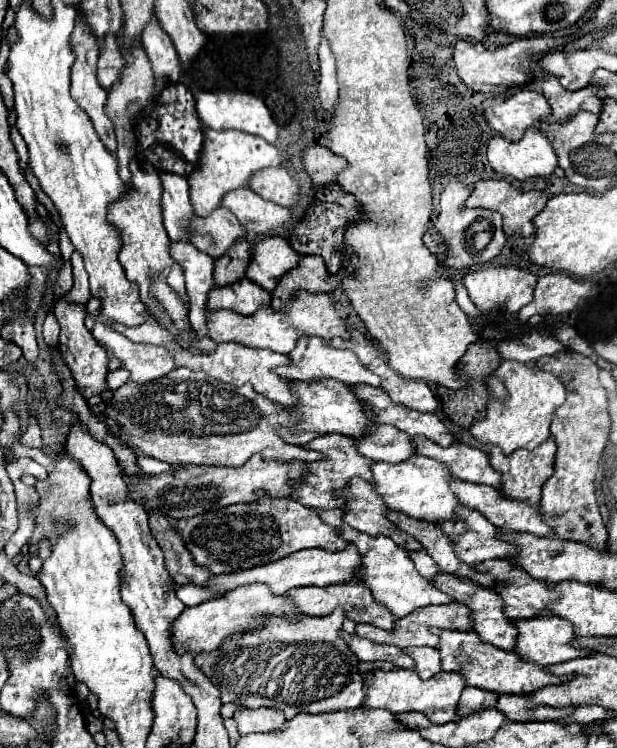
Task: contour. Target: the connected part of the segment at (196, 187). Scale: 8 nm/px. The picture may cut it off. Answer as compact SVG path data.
M202 126L204 130L204 150L200 152L200 170L188 178L190 182L190 202L198 216L208 216L214 208L220 206L220 200L226 192L244 188L248 178L260 168L280 166L280 152L264 138L240 132L240 130L212 130L210 126Z

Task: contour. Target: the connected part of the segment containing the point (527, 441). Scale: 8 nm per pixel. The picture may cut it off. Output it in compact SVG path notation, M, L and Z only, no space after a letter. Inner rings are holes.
M512 360L502 362L496 370L496 376L504 380L506 388L510 390L510 396L504 402L498 402L496 398L492 398L488 402L486 418L476 420L470 428L472 436L478 442L500 446L506 456L518 448L534 450L536 446L540 446L542 442L546 442L550 438L550 430L548 430L550 418L552 418L554 410L564 402L562 382L548 372L534 370L530 364L512 362Z

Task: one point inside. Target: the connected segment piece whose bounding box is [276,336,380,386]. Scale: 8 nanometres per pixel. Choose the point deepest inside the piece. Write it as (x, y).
(312, 359)

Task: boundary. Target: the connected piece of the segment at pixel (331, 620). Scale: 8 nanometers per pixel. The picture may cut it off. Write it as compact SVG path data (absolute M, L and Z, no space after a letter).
M334 610L320 618L302 616L298 620L272 616L266 618L264 628L234 634L218 650L196 654L196 666L218 686L222 704L268 706L282 710L288 720L302 712L310 714L312 704L320 704L318 712L360 708L366 694L358 672L358 658L340 638L342 620L344 610Z

